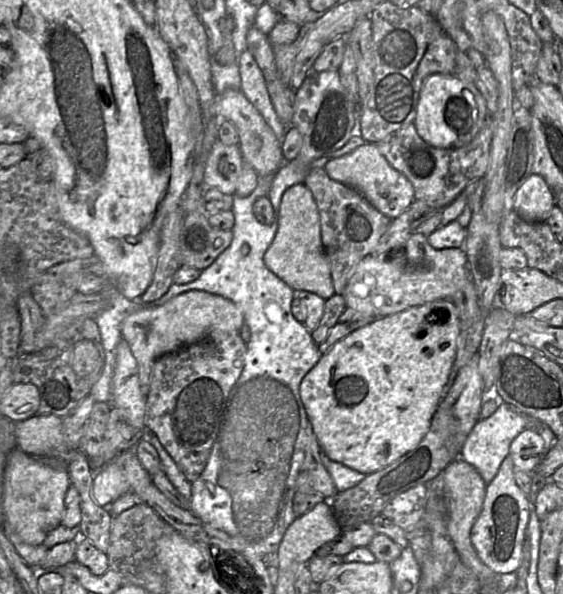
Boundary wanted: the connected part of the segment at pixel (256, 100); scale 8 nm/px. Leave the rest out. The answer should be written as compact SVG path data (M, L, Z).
M248 49L239 55L238 65L241 78L240 90L272 129L276 138L282 139L288 126L279 119L267 90L263 73Z

